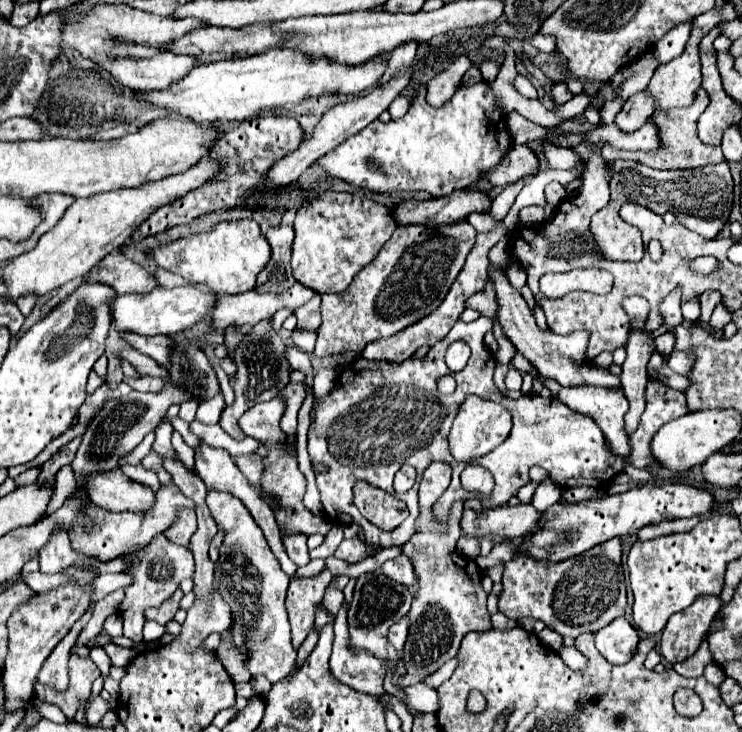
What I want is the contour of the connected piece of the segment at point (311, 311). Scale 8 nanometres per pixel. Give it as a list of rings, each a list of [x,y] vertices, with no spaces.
[[[314,296],[308,304],[304,304],[294,314],[298,318],[296,330],[300,328],[300,330],[312,330],[312,332],[316,332],[318,330],[318,324],[320,324],[320,298]]]

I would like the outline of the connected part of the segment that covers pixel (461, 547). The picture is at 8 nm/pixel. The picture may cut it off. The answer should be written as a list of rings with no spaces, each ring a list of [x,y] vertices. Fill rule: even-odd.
[[[462,536],[456,546],[456,551],[468,560],[475,560],[480,555],[478,541],[475,538]]]

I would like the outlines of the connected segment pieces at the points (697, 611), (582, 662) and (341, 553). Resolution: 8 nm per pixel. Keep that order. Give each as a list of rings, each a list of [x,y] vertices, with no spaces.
[[[698,596],[690,608],[672,614],[660,640],[660,654],[664,654],[664,660],[674,664],[692,656],[706,636],[720,606],[720,596]]]
[[[563,646],[558,654],[564,663],[574,671],[583,670],[587,665],[587,658],[574,647]]]
[[[355,537],[349,540],[344,539],[338,546],[334,556],[342,558],[342,560],[348,560],[348,562],[362,562],[364,558],[374,556],[376,550],[382,550],[382,546],[366,543],[366,541],[362,542],[359,537]]]

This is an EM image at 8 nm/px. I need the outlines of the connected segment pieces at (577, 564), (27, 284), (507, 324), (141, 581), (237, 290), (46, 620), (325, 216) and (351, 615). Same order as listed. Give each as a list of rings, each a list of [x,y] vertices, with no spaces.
[[[620,540],[602,542],[582,556],[562,562],[518,556],[504,564],[502,592],[498,596],[498,612],[512,620],[542,620],[560,636],[578,638],[584,632],[598,632],[618,616],[624,616],[626,584],[622,570]]]
[[[204,156],[198,164],[182,174],[146,182],[138,188],[118,188],[88,198],[76,198],[74,204],[64,212],[62,220],[58,220],[50,232],[40,236],[34,250],[10,260],[4,270],[4,280],[8,286],[6,296],[12,302],[24,294],[42,296],[70,280],[82,278],[94,264],[98,264],[98,260],[102,260],[102,256],[116,252],[134,234],[134,228],[138,228],[142,220],[146,220],[158,208],[186,196],[186,192],[200,188],[206,184],[206,180],[210,180],[210,176],[214,176],[214,172],[218,172],[218,164]]]
[[[490,270],[490,278],[496,282],[496,296],[498,296],[498,320],[504,328],[504,334],[510,338],[510,342],[516,346],[518,352],[522,352],[532,364],[536,364],[538,372],[542,376],[554,378],[556,382],[560,382],[562,386],[602,386],[602,388],[618,388],[620,386],[620,378],[612,376],[606,368],[596,368],[590,366],[586,368],[586,342],[588,342],[588,334],[586,332],[572,332],[570,336],[558,336],[554,332],[542,332],[536,322],[532,312],[528,310],[524,298],[520,296],[520,292],[516,292],[506,276],[502,274],[502,270]]]
[[[164,534],[154,536],[154,540],[146,548],[140,548],[138,552],[130,554],[130,558],[132,558],[132,566],[126,568],[124,572],[132,576],[132,584],[124,588],[126,596],[118,612],[124,618],[124,636],[132,638],[134,642],[140,642],[142,626],[146,622],[144,616],[146,608],[158,608],[164,600],[168,600],[174,594],[174,590],[180,586],[184,578],[190,578],[194,574],[194,558],[188,548],[172,544],[170,540],[166,540]]]
[[[254,220],[223,221],[218,222],[210,232],[190,234],[154,248],[152,258],[160,268],[182,276],[186,282],[204,284],[218,296],[242,294],[254,288],[258,272],[270,260],[270,244],[260,234]]]
[[[68,570],[66,574],[76,578],[76,584],[56,588],[46,594],[38,594],[34,600],[22,604],[8,620],[8,638],[10,638],[10,652],[6,656],[6,666],[2,672],[4,682],[4,716],[14,714],[18,710],[26,710],[32,700],[32,686],[38,678],[38,672],[42,668],[42,662],[48,658],[48,654],[54,650],[54,646],[68,634],[72,624],[86,612],[90,598],[88,588],[94,572],[80,572],[80,570]]]
[[[330,190],[320,192],[310,208],[298,210],[298,214],[296,214],[296,220],[294,220],[296,238],[294,238],[294,248],[292,248],[292,274],[294,274],[296,282],[300,282],[302,286],[312,288],[320,294],[340,294],[350,286],[352,278],[366,264],[370,264],[370,260],[374,260],[378,250],[386,244],[386,240],[390,240],[390,236],[396,228],[398,226],[390,218],[388,206],[384,206],[382,202],[376,202],[368,196],[354,196],[354,194],[346,194],[346,192],[330,192]]]
[[[368,572],[368,574],[362,574],[358,580],[356,580],[356,588],[354,588],[354,598],[350,602],[350,612],[348,612],[348,632],[350,632],[350,648],[352,650],[366,650],[370,652],[372,656],[378,656],[378,660],[382,660],[382,664],[386,664],[386,684],[384,684],[384,690],[394,694],[398,700],[404,702],[404,706],[408,708],[408,702],[406,702],[406,692],[398,686],[392,684],[392,678],[394,678],[394,668],[400,660],[396,648],[386,640],[386,634],[388,634],[388,628],[398,622],[402,616],[408,614],[410,610],[410,604],[412,604],[412,592],[402,586],[402,584],[396,584],[392,582],[390,578],[386,578],[382,572]]]

